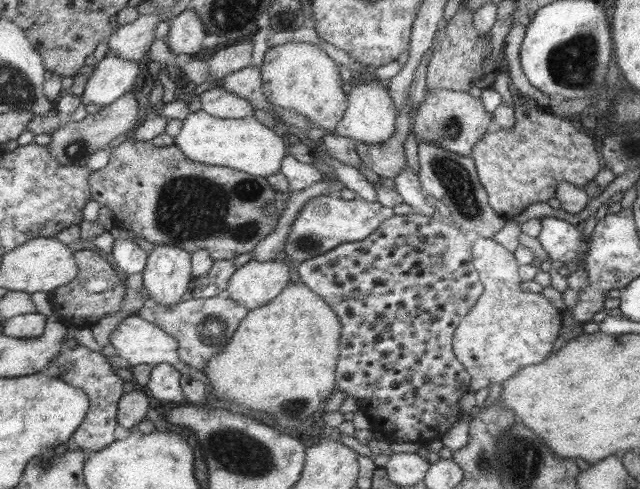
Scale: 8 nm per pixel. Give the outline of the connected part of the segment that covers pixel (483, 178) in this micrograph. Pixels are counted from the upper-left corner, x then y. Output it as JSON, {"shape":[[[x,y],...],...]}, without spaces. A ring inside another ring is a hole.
{"shape":[[[528,104],[515,107],[515,121],[512,129],[496,128],[493,133],[488,133],[488,136],[480,139],[475,146],[471,157],[475,161],[479,181],[490,195],[491,207],[504,219],[511,219],[523,213],[528,206],[533,204],[548,202],[556,197],[559,193],[557,189],[564,182],[583,188],[602,169],[600,157],[590,137],[576,131],[570,125],[570,120],[560,119],[560,115],[556,117],[548,115],[540,111],[540,107],[530,107]]]}

